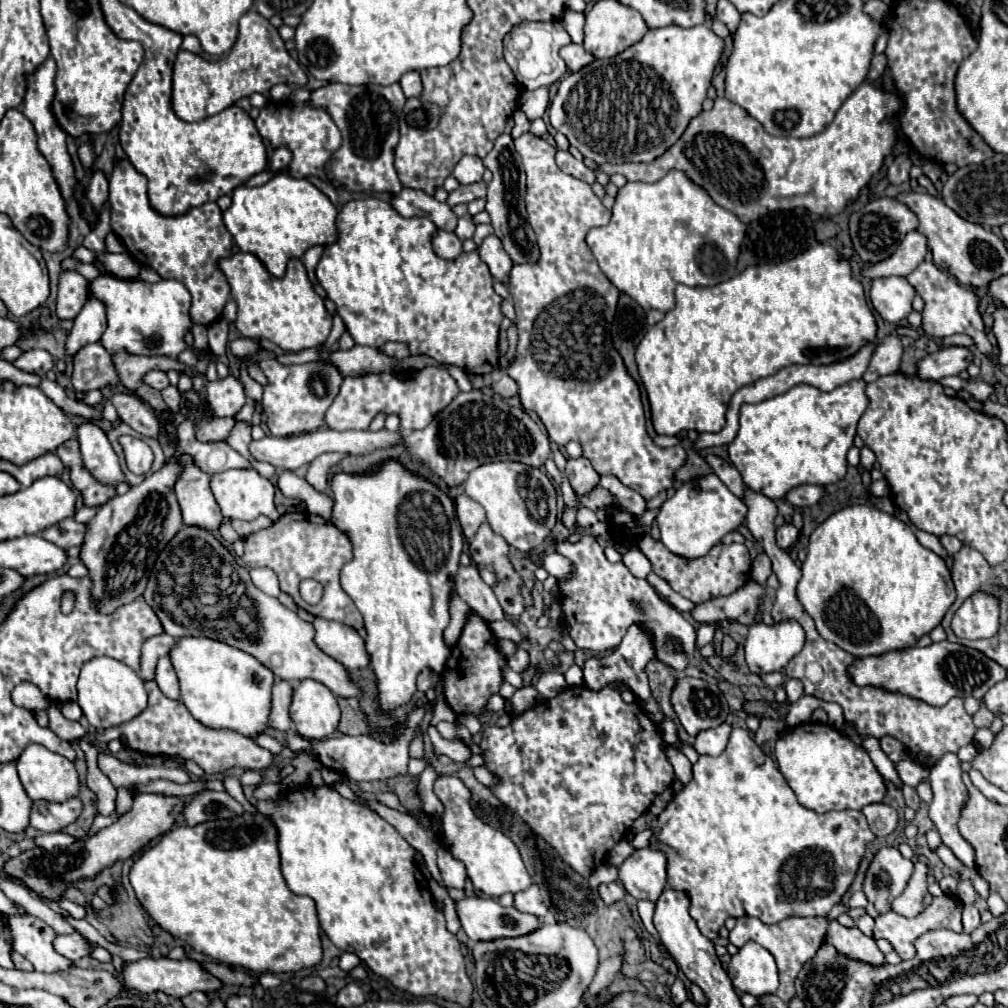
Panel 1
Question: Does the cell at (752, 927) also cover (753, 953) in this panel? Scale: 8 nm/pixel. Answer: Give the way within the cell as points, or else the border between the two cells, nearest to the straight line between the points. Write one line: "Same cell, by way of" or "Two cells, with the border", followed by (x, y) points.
Two cells, with the border (737, 949), (742, 948), (749, 941), (754, 941), (760, 944), (760, 946), (764, 946), (772, 954), (774, 960), (776, 960), (779, 984)

